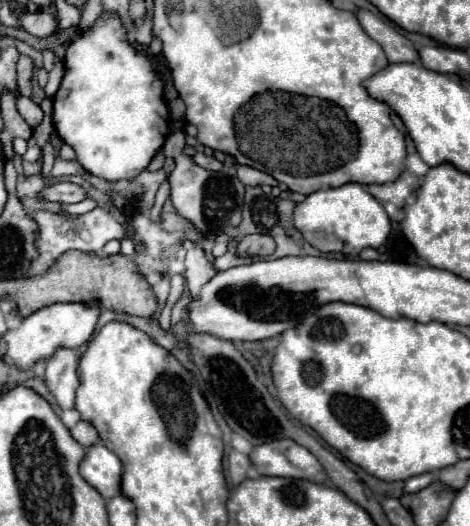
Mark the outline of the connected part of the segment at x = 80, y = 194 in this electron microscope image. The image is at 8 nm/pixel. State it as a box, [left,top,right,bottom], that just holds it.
[40,182,88,204]

